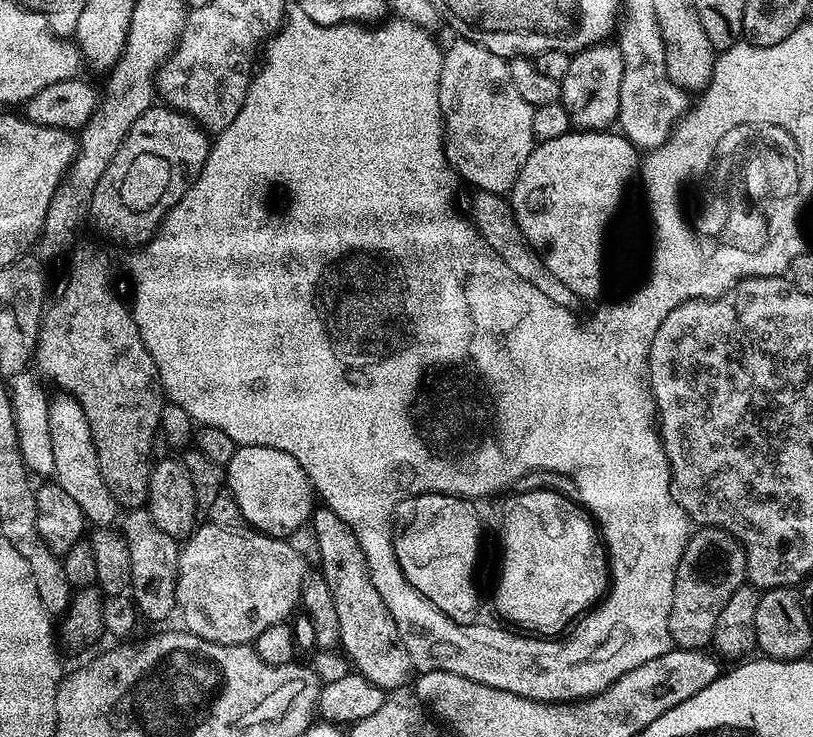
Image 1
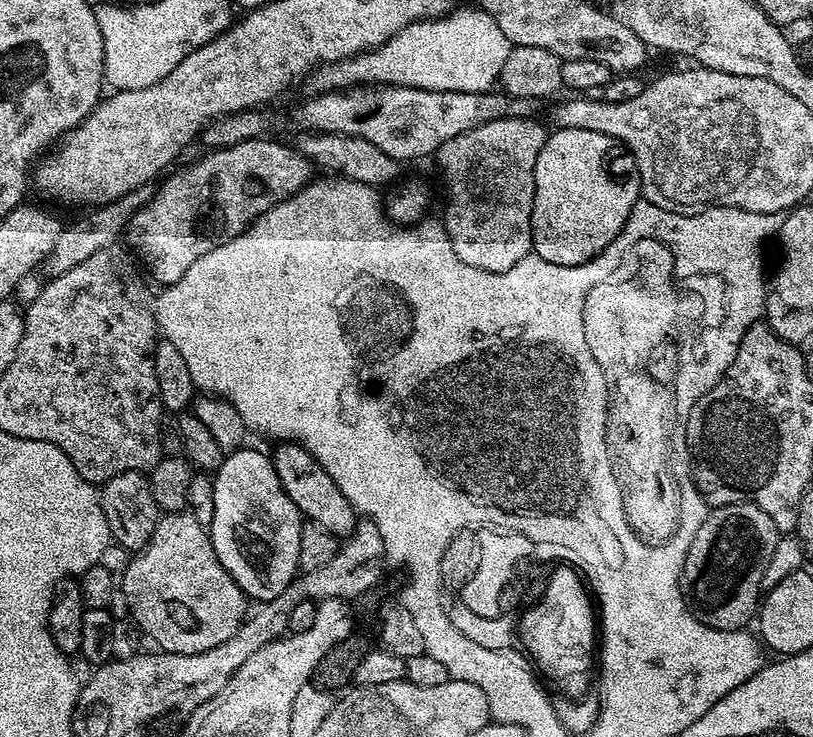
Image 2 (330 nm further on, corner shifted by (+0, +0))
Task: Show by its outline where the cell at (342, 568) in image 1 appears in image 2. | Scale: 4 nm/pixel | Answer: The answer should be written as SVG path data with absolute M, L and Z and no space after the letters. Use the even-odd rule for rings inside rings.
M280 442L275 445L276 452L271 453L272 465L282 482L282 490L298 506L304 520L318 522L318 526L326 526L330 534L337 538L345 538L355 530L358 513L352 503L334 486L334 478L326 474L326 470L319 462L305 450L302 444L295 442Z

